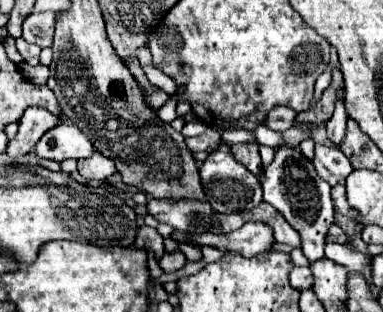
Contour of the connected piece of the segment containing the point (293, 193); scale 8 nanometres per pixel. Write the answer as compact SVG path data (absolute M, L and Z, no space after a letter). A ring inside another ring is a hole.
M290 146L276 148L276 156L270 166L264 168L262 178L264 202L272 204L286 222L300 234L302 238L302 252L310 262L324 258L324 236L334 222L334 202L330 194L330 184L318 178L314 164L298 150Z

